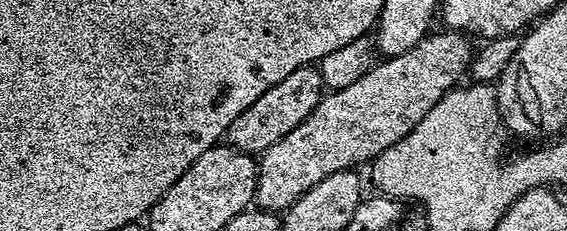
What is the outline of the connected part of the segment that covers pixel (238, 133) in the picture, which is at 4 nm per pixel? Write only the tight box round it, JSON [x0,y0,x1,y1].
[225,66,326,157]

